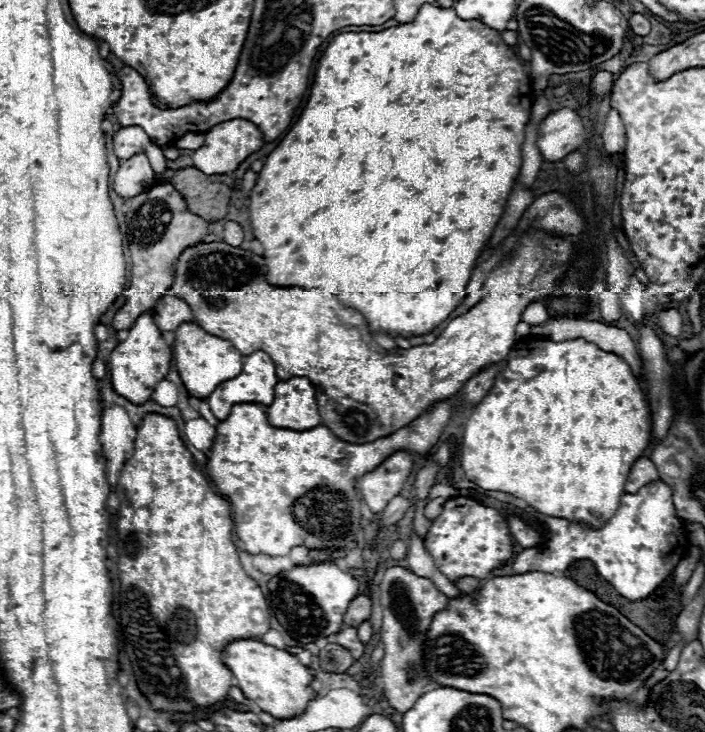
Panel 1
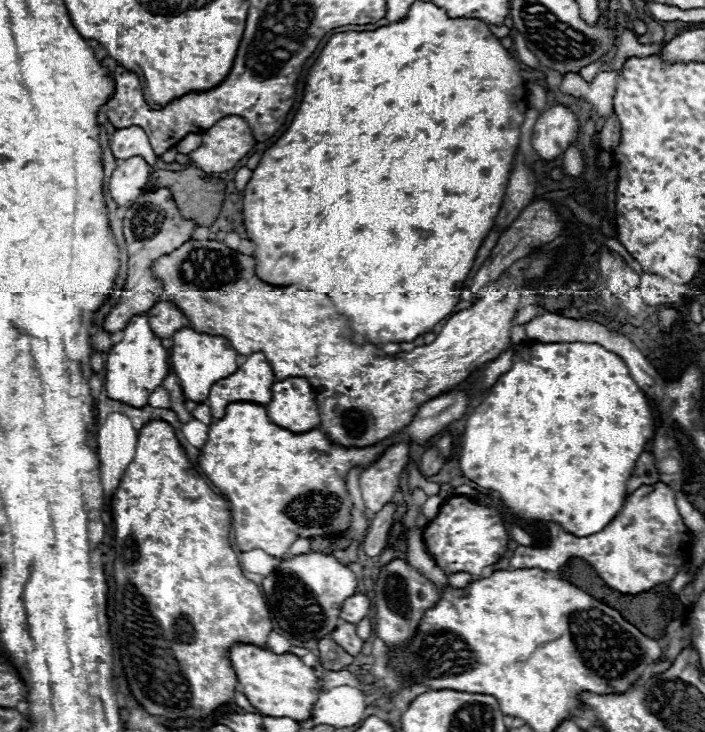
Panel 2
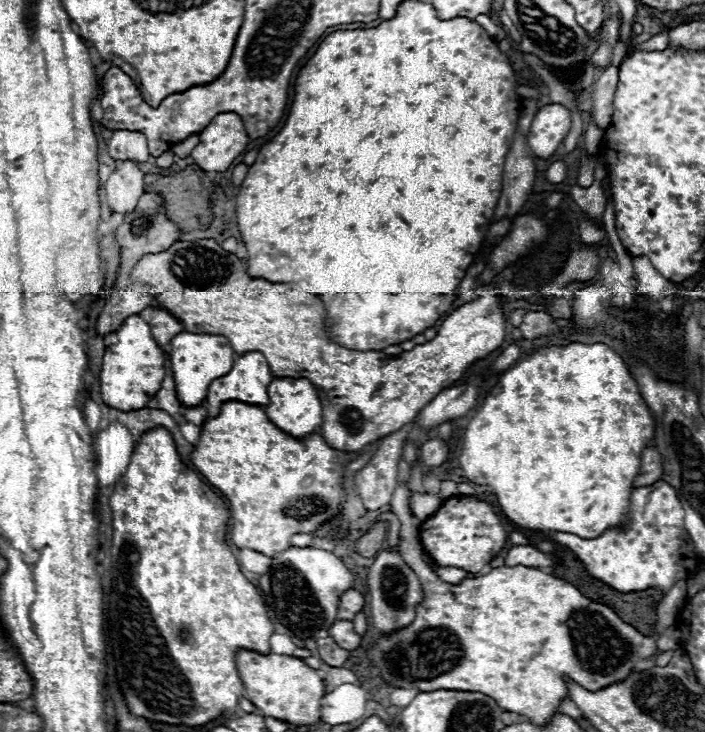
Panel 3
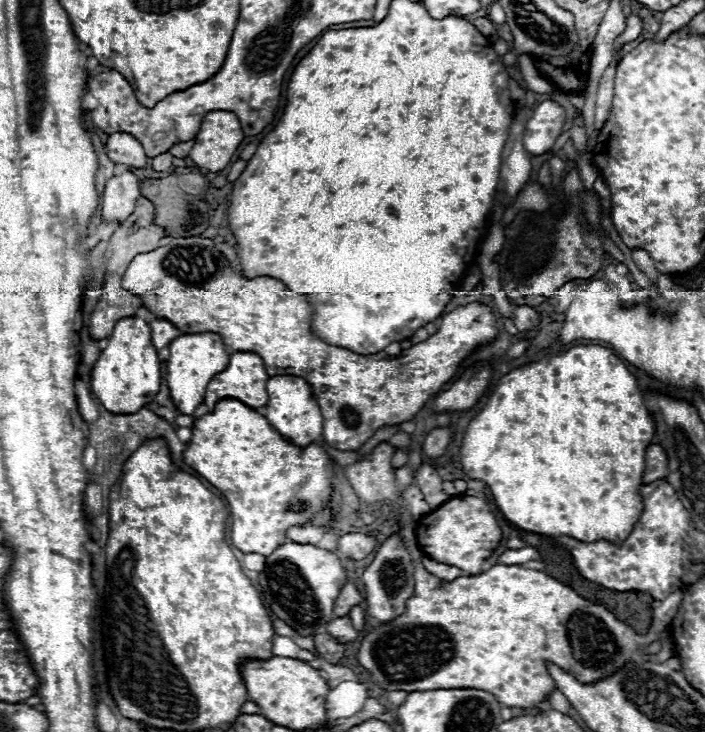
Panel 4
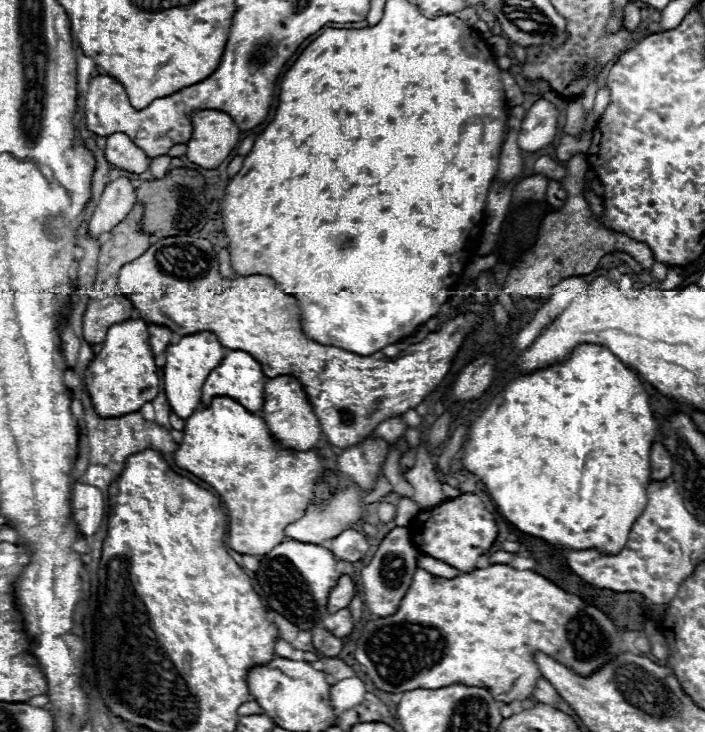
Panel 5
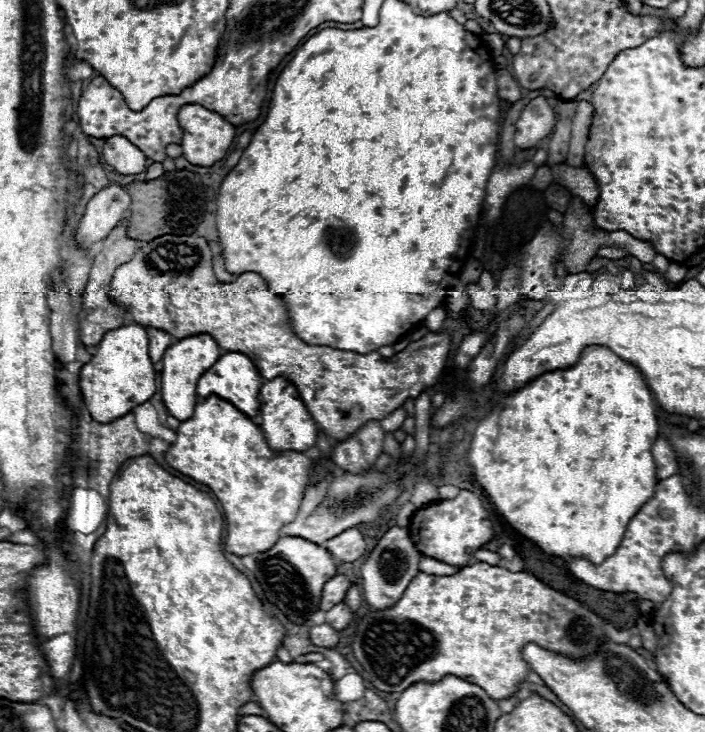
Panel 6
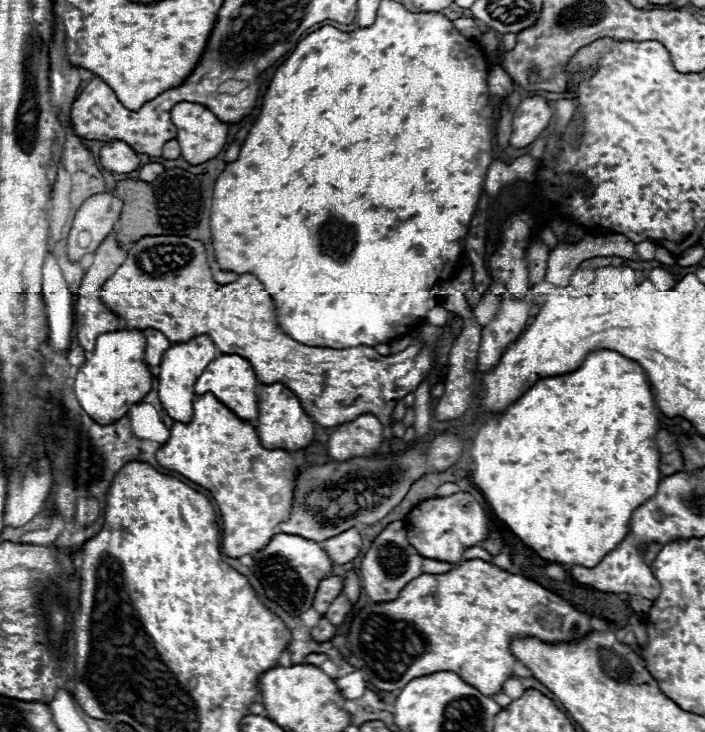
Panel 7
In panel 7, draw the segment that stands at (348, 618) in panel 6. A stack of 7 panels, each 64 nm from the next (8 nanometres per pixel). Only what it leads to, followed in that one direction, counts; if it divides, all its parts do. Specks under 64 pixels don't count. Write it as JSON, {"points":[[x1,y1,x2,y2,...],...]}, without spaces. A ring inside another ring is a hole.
{"points":[[340,594,340,596,330,604,330,608,328,608,328,612,326,612,324,616,328,616,328,620,332,620,332,624,338,626,338,624,344,622,344,618,350,614,350,610,352,610,352,604,348,602,348,598,346,598,344,594]]}

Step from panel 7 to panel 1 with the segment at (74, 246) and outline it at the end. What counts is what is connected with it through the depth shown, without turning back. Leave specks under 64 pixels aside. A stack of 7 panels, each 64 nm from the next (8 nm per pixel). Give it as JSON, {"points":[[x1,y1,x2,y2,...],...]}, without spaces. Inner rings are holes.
{"points":[[144,152,134,154,128,160,120,162,120,170,114,176,114,190,122,198,134,198,140,192,146,192,154,182,154,170]]}

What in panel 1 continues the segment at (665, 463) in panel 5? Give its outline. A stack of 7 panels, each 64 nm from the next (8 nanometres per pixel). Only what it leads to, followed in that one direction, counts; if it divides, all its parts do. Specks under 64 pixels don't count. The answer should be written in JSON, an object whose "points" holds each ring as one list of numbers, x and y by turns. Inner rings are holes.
{"points":[[640,458,638,462,634,462,634,466,632,466,632,470,630,470,630,476,628,476,626,484,624,484,624,490,626,490,628,494,634,494,634,492,638,492,644,484,648,484,648,482,652,482,652,480,656,480,656,478,658,478,656,466,654,466,648,458]]}

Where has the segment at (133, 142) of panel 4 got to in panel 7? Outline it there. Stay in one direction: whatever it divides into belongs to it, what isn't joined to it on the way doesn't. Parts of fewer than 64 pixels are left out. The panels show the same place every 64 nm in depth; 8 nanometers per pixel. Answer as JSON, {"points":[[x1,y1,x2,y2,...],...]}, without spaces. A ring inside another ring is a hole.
{"points":[[108,140,100,150,100,164,116,174,130,174,140,168,140,158,126,142]]}

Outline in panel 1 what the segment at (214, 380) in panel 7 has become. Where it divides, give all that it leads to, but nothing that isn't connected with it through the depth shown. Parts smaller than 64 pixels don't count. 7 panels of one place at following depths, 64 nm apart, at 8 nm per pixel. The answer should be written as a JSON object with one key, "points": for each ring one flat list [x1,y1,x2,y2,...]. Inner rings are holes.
{"points":[[258,350,244,358,242,374,218,384,216,390,206,398,206,402,210,404,210,410,218,420,226,420,234,404,272,404,276,384,278,376,270,356]]}

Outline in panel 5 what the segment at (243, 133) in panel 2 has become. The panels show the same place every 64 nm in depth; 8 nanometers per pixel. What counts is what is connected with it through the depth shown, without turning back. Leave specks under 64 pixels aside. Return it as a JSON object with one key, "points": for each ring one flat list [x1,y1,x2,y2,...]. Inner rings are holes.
{"points":[[220,110,196,112,192,124,194,132,186,144,188,160,208,170,218,168,240,140,238,124]]}

